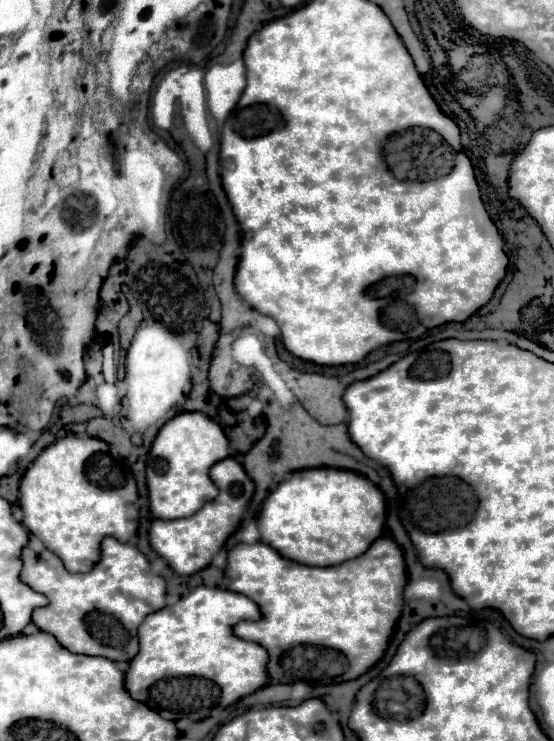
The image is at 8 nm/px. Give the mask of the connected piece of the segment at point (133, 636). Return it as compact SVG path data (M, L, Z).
M31 536L23 548L21 580L49 598L49 606L33 612L33 624L53 634L67 650L103 656L113 662L131 662L139 652L139 624L147 614L165 608L167 582L151 572L149 560L135 544L123 544L107 536L101 552L103 556L91 572L71 574L39 538Z

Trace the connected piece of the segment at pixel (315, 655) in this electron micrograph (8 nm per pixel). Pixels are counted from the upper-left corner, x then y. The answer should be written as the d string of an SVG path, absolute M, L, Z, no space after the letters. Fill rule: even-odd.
M379 538L367 550L367 554L349 560L341 566L317 568L297 564L293 560L285 560L275 548L265 542L257 544L237 544L229 550L229 566L227 578L231 584L227 590L245 594L263 610L263 620L259 622L239 622L235 626L235 634L243 640L251 640L267 648L269 660L269 676L273 680L303 680L303 682L349 682L363 676L371 670L383 656L391 640L391 632L397 626L397 620L403 610L403 590L409 584L405 558L401 546L393 538Z

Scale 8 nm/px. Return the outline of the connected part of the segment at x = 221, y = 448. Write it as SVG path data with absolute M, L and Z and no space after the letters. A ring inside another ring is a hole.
M183 412L169 420L157 434L153 448L149 452L149 466L147 466L147 486L149 486L149 502L153 518L161 520L177 520L187 518L195 514L203 504L213 500L219 492L219 488L213 484L209 476L209 468L217 464L219 460L225 460L229 456L229 440L223 432L223 428L213 422L209 416L203 416L201 412Z

